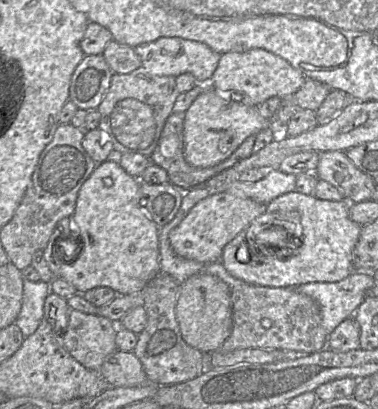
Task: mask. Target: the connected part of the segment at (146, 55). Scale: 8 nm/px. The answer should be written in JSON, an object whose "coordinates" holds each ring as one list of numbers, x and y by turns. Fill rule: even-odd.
{"coordinates":[[161,37,133,48,141,59,141,66,150,73,164,76,191,73,198,81,198,84,211,83,212,76,222,55,205,43,180,37]]}

